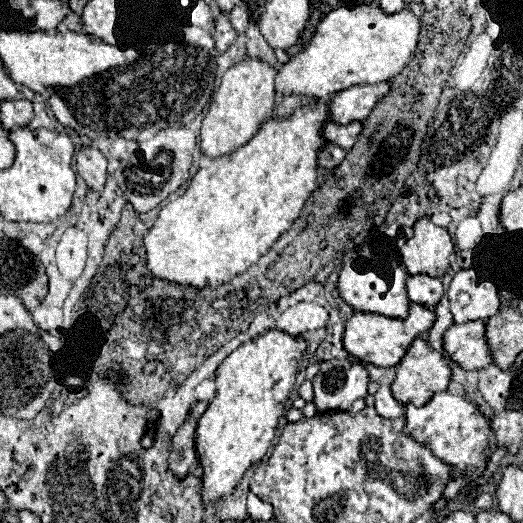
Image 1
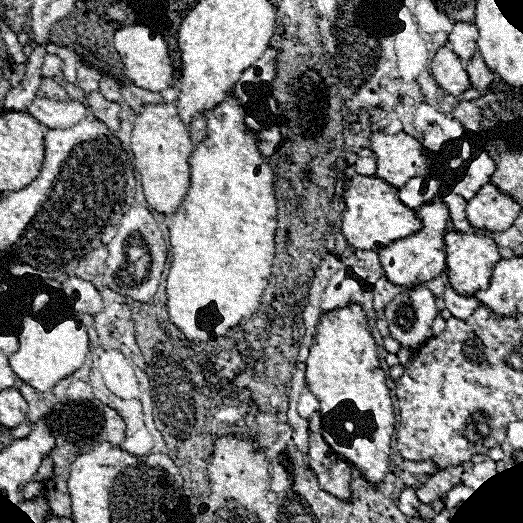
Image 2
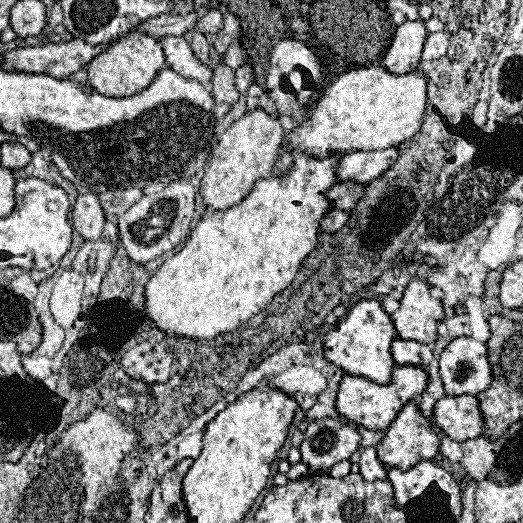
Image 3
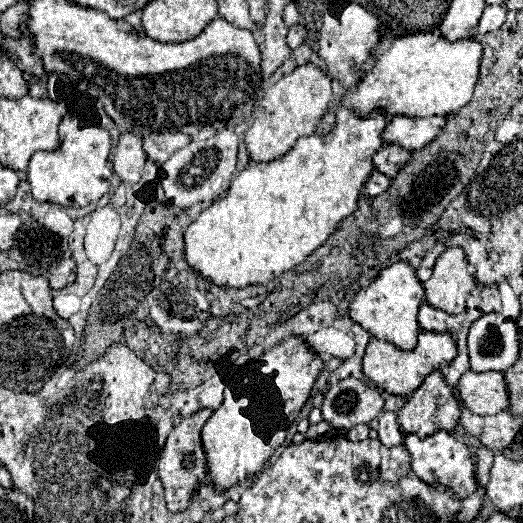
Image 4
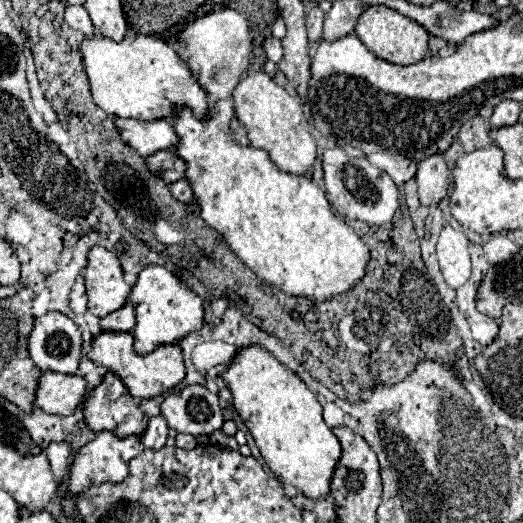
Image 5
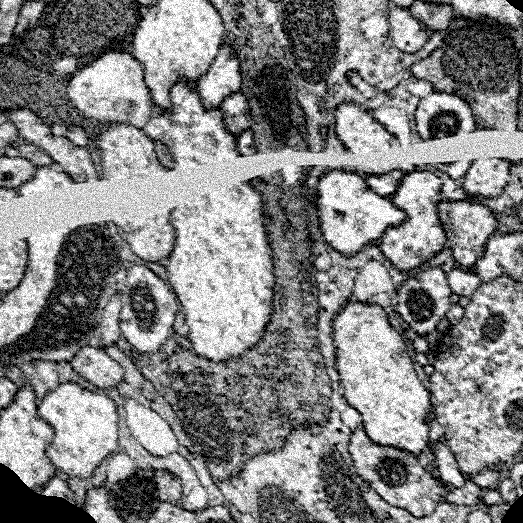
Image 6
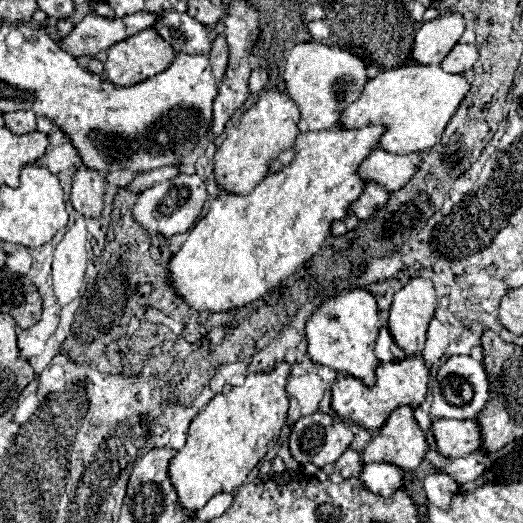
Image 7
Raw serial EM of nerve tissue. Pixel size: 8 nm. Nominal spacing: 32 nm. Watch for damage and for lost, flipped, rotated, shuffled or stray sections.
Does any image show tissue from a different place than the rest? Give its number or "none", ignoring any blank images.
none

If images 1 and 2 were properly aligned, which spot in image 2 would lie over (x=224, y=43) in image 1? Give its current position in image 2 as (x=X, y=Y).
(x=113, y=118)

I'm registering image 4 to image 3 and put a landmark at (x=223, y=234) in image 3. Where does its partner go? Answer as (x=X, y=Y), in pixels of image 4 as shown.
(x=262, y=188)

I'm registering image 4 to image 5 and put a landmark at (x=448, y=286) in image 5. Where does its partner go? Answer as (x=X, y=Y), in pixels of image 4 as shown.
(x=106, y=261)

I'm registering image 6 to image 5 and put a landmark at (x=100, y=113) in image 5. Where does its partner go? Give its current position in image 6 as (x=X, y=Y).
(x=227, y=32)

